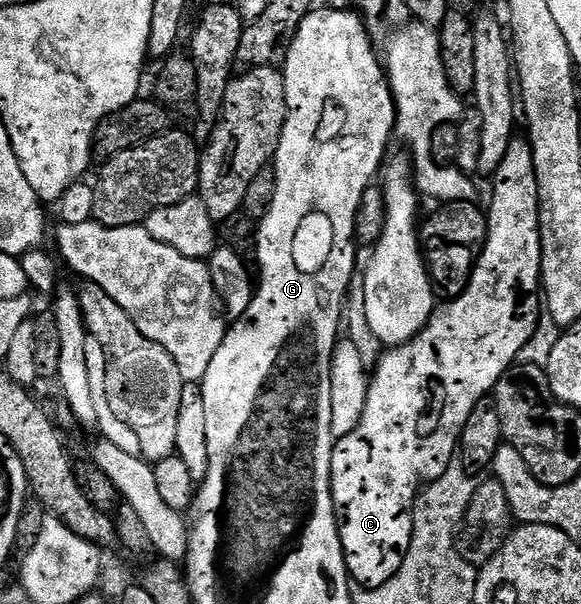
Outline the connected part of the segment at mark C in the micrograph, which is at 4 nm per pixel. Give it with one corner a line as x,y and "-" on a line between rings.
514,136
513,142
507,147
507,155
503,155
503,163
496,173
492,174
493,198
487,204
487,220
489,222
489,234
485,236
485,245
481,249
481,255
477,259
477,265
473,268
468,285
460,290
461,298
458,301
449,301
446,305
438,304
429,322
422,327
406,345
389,347
377,360
369,379
367,391
367,407
363,407
363,419
359,421
359,427
346,437
336,438
333,454
331,455
331,479
329,489
333,493
333,512
337,514
337,530
341,536
341,546
345,552
345,566
349,573
357,573
361,581
369,581
369,585
377,585
377,581
385,581
397,564
401,562
401,553
405,553
405,545
409,545
409,500
415,499
418,493
432,481
437,481
445,474
447,467
455,459
459,449
461,432
467,423
467,415
475,411
475,403
479,403
484,397
490,396
496,389
499,379
521,356
521,349
531,339
531,335
537,329
539,301
533,298
533,292
541,289
541,224
539,223
539,191
537,190
537,176
535,175
535,163
533,162
533,148
524,136

